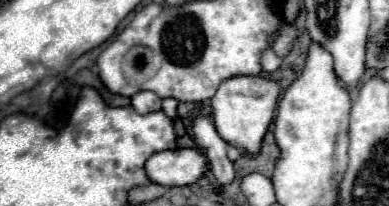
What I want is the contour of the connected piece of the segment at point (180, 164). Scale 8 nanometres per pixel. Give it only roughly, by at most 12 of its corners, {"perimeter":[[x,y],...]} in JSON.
{"perimeter":[[199,148],[153,154],[147,176],[163,186],[203,178],[209,158]]}

